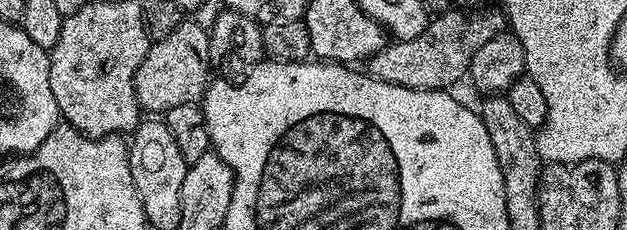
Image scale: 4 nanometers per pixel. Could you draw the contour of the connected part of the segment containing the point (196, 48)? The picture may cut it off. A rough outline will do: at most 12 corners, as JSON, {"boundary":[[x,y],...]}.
{"boundary":[[184,19],[134,77],[139,108],[165,115],[209,84],[209,32]]}

